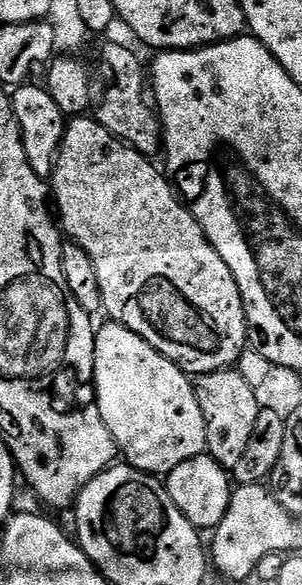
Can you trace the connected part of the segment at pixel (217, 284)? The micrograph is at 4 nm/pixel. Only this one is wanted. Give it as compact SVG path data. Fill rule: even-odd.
M71 117L66 123L66 131L62 137L62 148L58 151L58 158L54 161L54 173L52 175L52 198L53 201L54 198L58 201L59 211L57 210L57 213L60 215L61 229L67 239L78 242L80 248L84 248L90 259L94 261L96 276L100 280L102 308L109 321L119 322L120 325L136 332L136 336L140 336L148 343L153 343L158 334L162 335L162 342L157 343L156 348L166 358L177 359L183 348L188 348L192 352L193 358L189 360L188 364L185 363L184 369L187 375L201 376L233 367L248 346L248 343L246 343L246 334L248 335L246 305L242 299L240 288L236 284L228 264L224 264L220 252L216 252L216 248L207 240L205 232L202 231L202 225L194 219L193 213L187 207L186 210L182 207L184 205L183 199L179 197L175 187L168 181L167 175L161 169L158 171L150 162L153 161L147 155L142 154L139 150L134 150L121 138L116 138L104 124L98 122L97 117Z

